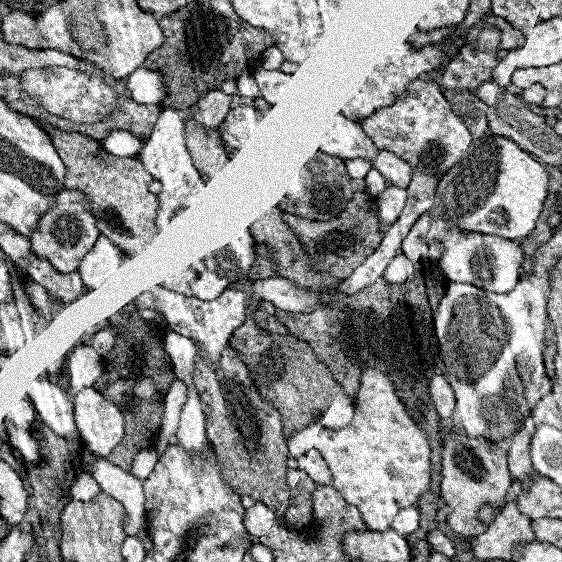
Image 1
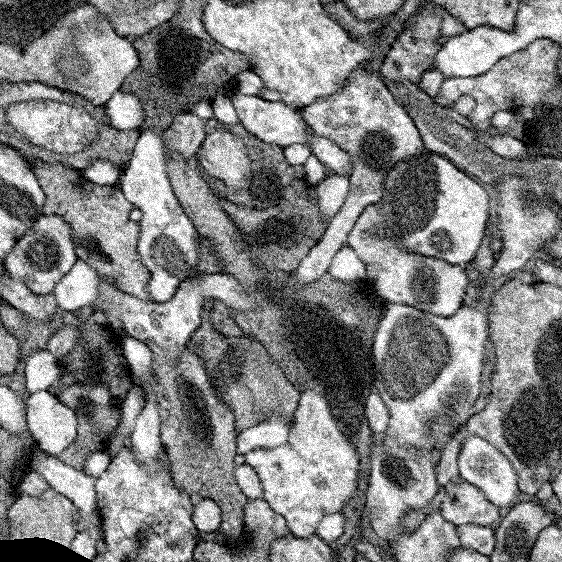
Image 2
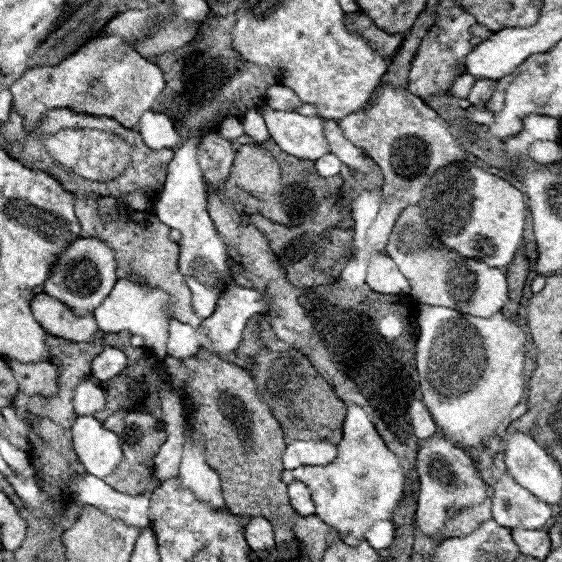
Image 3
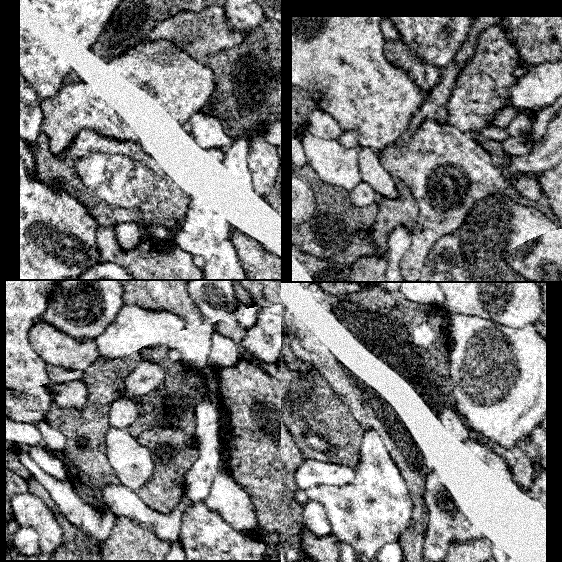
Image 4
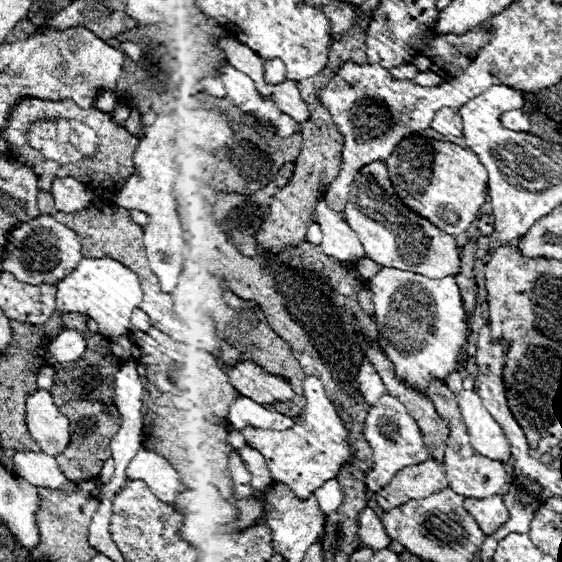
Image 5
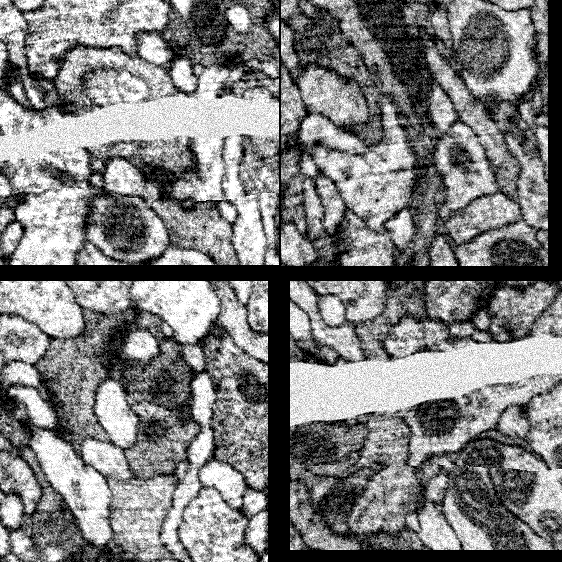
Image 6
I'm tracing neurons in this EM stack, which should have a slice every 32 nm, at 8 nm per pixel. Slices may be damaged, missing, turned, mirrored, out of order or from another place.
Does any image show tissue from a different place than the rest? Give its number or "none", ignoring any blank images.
none

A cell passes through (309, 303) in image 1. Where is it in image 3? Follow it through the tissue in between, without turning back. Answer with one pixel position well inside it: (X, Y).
(221, 334)

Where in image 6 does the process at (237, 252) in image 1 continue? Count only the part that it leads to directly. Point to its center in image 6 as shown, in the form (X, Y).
(249, 241)

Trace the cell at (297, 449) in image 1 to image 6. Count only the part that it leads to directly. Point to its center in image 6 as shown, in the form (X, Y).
(314, 131)

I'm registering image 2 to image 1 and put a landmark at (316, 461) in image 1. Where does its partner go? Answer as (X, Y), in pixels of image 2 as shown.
(249, 477)

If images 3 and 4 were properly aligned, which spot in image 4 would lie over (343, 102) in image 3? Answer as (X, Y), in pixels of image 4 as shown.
(381, 132)

